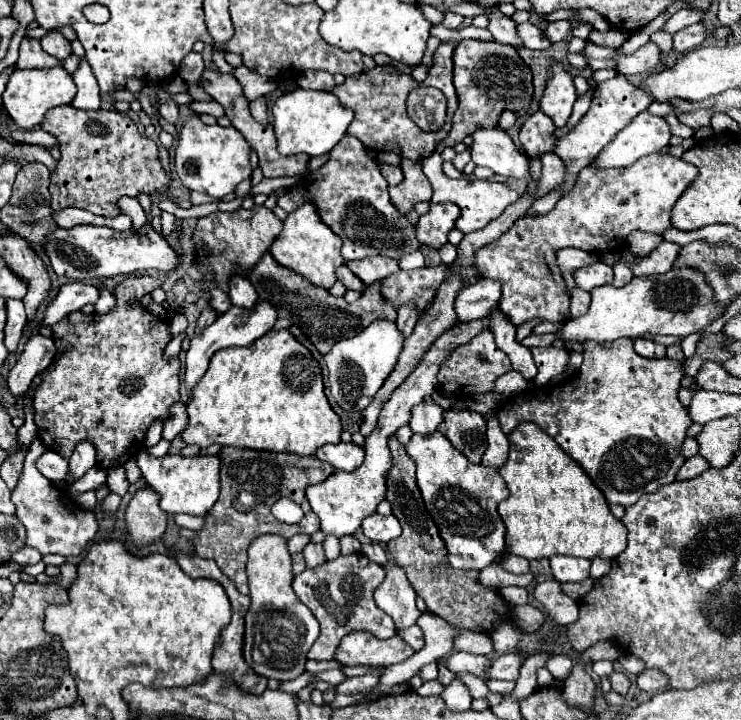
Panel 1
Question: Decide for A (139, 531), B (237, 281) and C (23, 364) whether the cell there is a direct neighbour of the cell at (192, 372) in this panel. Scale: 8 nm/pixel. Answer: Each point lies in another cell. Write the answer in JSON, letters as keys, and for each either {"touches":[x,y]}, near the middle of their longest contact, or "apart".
{"A":"apart","B":{"touches":[245,308]},"C":"apart"}

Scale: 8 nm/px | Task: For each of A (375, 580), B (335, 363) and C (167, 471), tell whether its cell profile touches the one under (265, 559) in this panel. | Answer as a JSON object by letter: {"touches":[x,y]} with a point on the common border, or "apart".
{"A":{"touches":[310,612]},"B":"apart","C":"apart"}

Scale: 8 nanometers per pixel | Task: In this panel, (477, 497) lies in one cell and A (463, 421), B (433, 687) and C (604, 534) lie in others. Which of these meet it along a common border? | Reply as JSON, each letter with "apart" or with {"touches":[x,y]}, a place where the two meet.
{"A":{"touches":[457,448]},"B":"apart","C":{"touches":[499,512]}}

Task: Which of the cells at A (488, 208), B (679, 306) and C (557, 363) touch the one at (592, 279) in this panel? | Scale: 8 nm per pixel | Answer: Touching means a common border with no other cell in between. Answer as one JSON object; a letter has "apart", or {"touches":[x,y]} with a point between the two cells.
{"A":"apart","B":{"touches":[600,286]},"C":"apart"}

